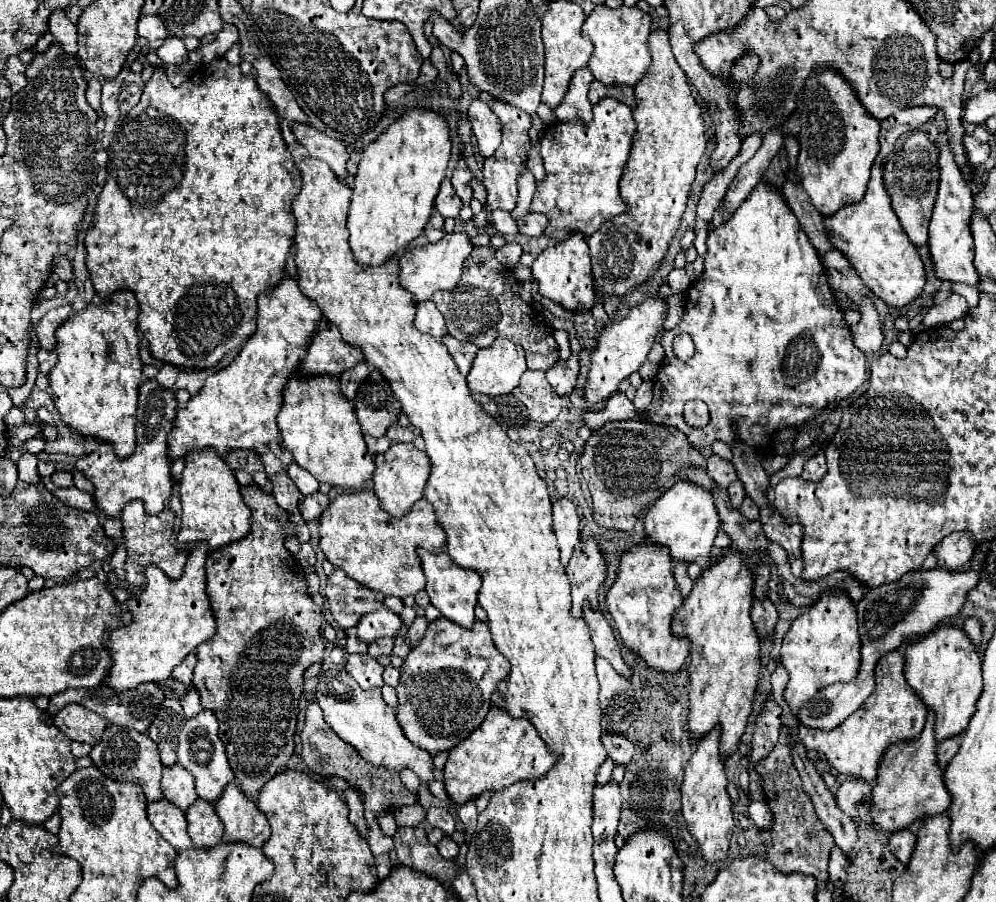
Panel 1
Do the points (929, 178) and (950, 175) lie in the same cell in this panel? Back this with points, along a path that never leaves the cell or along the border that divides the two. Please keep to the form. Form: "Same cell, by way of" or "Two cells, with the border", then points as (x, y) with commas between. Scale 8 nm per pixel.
Two cells, with the border (928, 244), (928, 228), (932, 217), (933, 207), (935, 206), (935, 201), (937, 200), (940, 181), (939, 150), (936, 142)

